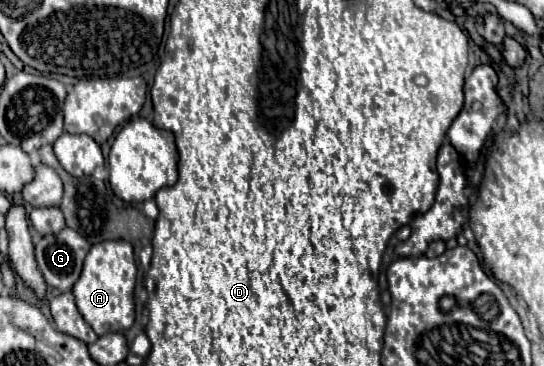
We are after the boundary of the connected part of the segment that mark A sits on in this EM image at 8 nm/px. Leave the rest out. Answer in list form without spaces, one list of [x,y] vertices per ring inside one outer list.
[[[107,240],[107,242],[95,244],[89,250],[85,264],[83,264],[81,278],[73,286],[73,294],[75,294],[79,312],[99,336],[107,332],[123,332],[133,326],[135,322],[135,302],[133,302],[135,278],[137,278],[137,264],[135,264],[133,246],[129,242]]]

